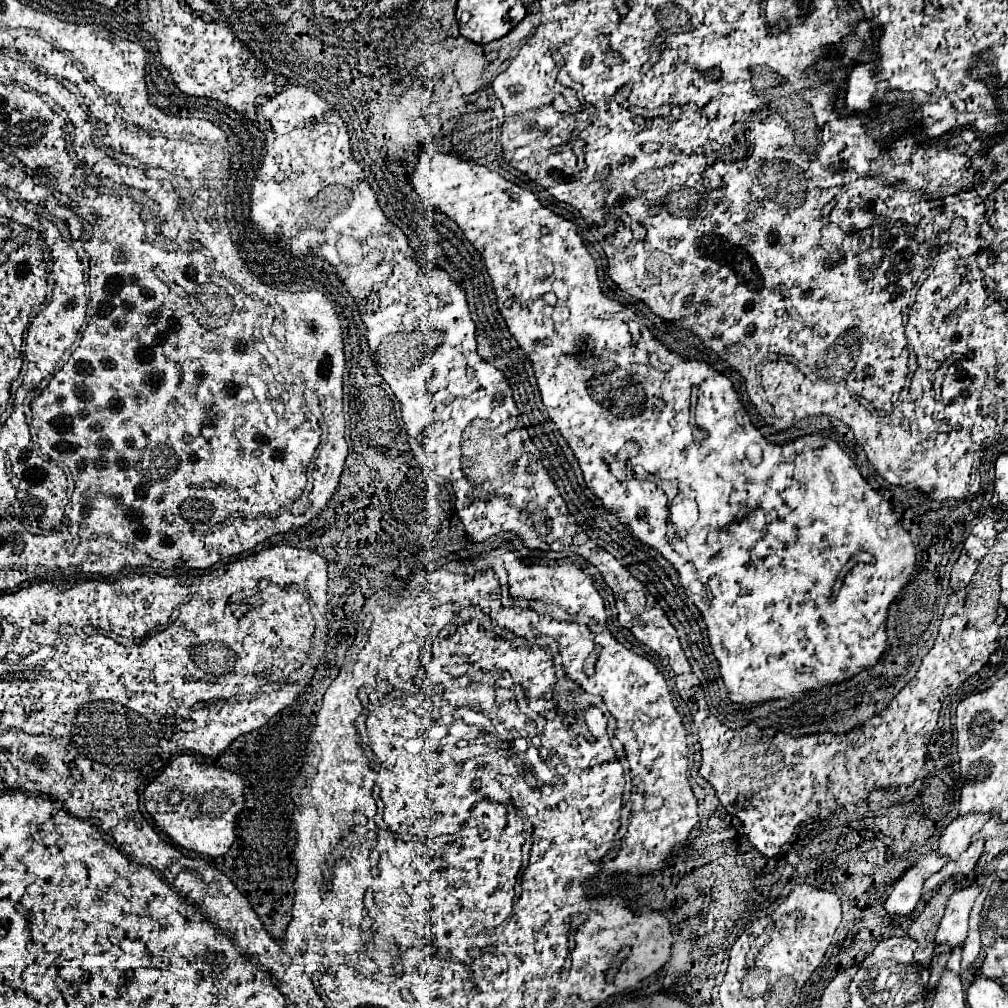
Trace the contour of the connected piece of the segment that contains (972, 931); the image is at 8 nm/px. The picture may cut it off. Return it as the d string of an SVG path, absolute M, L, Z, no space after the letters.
M982 891L972 907L970 913L970 927L968 927L968 937L962 945L962 969L974 967L974 961L978 959L980 953L980 931L978 931L978 921L980 921L980 909L986 901L986 891Z

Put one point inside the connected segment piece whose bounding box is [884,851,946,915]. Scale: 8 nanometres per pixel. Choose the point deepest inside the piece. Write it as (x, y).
(903, 898)

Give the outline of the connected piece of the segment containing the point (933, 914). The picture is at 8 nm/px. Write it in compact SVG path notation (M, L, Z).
M948 879L944 885L940 885L940 889L926 903L920 917L910 925L908 935L914 941L918 941L918 949L914 951L914 961L922 967L928 967L930 959L934 957L934 935L936 935L938 923L942 919L942 911L946 907L946 901L954 891L956 891L956 885L952 879Z

